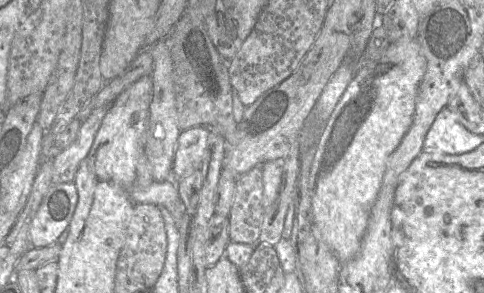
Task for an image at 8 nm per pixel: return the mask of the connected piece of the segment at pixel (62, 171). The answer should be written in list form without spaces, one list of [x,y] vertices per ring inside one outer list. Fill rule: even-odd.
[[[109,106],[93,110],[82,121],[77,139],[69,148],[57,152],[54,156],[52,159],[52,182],[54,185],[74,183],[80,164],[88,155],[108,110]]]

